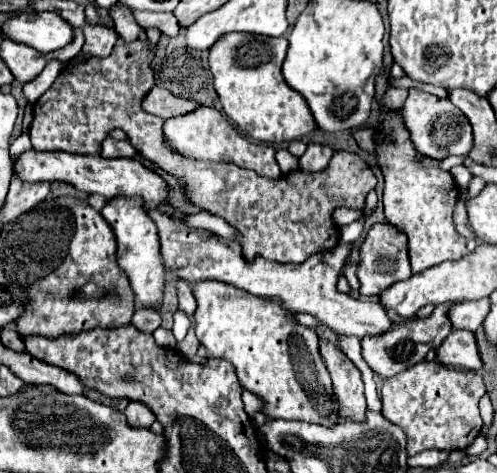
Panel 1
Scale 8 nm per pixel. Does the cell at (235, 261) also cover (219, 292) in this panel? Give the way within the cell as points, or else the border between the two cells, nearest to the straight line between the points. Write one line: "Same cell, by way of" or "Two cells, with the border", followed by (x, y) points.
Two cells, with the border (191, 284), (197, 284), (198, 281), (202, 282), (205, 280), (227, 283), (258, 297), (280, 300), (283, 308), (293, 313)

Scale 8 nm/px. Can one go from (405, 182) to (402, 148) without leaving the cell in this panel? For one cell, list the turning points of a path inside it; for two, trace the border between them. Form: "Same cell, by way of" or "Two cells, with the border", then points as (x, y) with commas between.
Same cell, by way of (409, 165)

